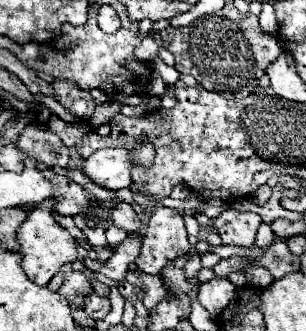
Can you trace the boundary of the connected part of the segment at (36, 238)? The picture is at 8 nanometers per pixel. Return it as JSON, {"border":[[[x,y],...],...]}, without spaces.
{"border":[[[44,200],[40,202],[28,216],[28,220],[18,228],[16,240],[20,244],[18,252],[22,254],[22,268],[26,272],[26,276],[38,284],[38,286],[46,286],[54,274],[62,268],[62,264],[74,262],[78,258],[78,246],[76,240],[72,240],[72,236],[60,228],[54,220],[54,200]]]}

